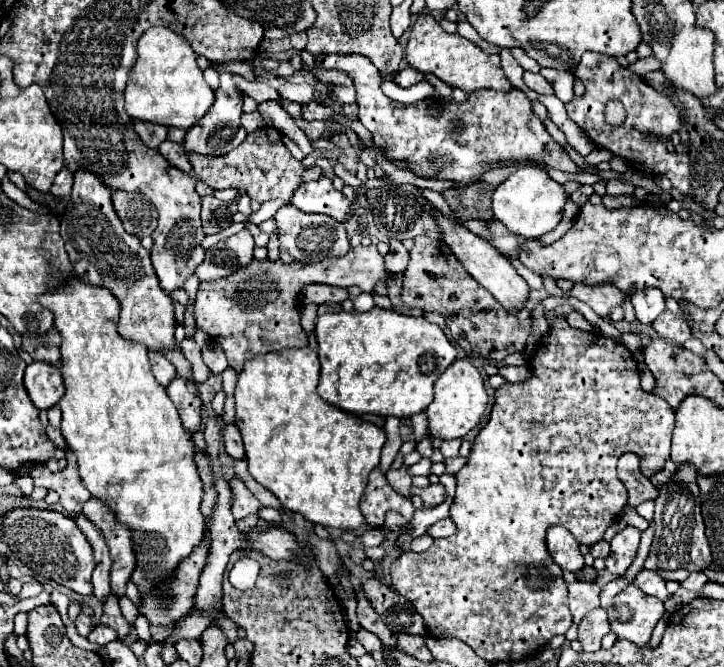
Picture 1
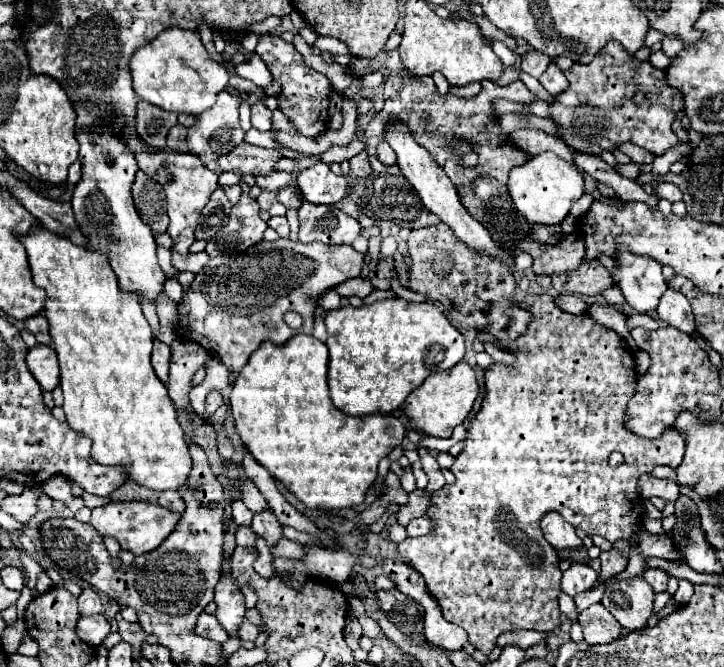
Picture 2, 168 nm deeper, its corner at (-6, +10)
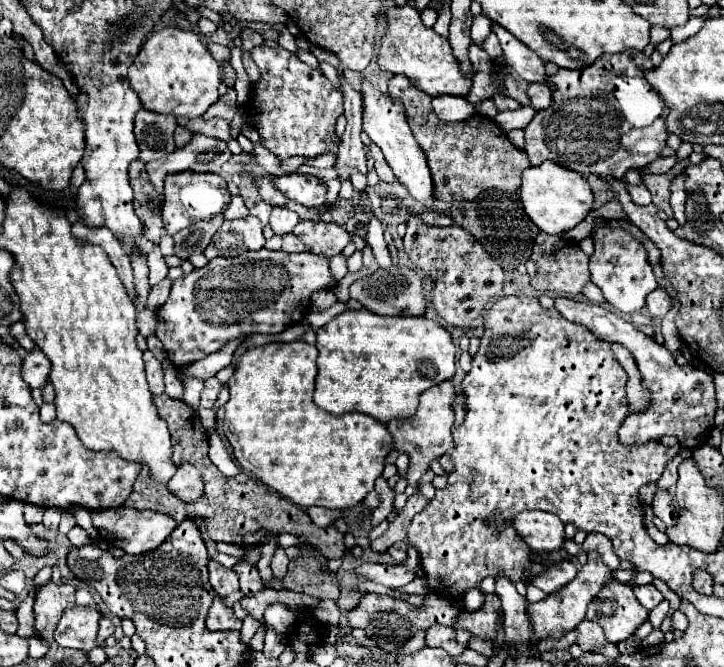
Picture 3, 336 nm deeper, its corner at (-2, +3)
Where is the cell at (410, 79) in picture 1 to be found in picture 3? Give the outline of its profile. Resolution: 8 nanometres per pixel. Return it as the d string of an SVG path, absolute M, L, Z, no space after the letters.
M454 95L432 97L432 107L442 121L464 121L476 113L476 107L466 97L454 97Z

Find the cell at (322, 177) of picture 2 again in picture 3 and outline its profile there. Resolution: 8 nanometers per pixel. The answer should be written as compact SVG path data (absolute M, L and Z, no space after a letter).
M290 173L284 177L274 177L274 187L280 189L288 199L306 205L306 207L318 207L326 201L326 183L320 181L314 175L302 175L302 173Z

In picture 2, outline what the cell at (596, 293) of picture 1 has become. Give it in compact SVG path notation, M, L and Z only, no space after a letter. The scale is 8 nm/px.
M582 260L582 264L576 270L568 272L554 272L552 286L560 294L578 294L578 296L598 296L602 290L614 286L610 272L594 260L588 264L588 260Z

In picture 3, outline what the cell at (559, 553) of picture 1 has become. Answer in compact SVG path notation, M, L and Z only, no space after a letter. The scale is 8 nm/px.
M524 511L516 517L516 531L534 551L556 551L564 547L564 523L554 513Z

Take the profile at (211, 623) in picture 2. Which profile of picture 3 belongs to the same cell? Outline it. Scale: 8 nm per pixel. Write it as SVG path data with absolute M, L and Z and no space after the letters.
M214 599L208 617L206 617L206 627L210 631L224 631L224 629L240 629L242 621L238 621L234 617L234 613L230 609L226 609L222 599Z

